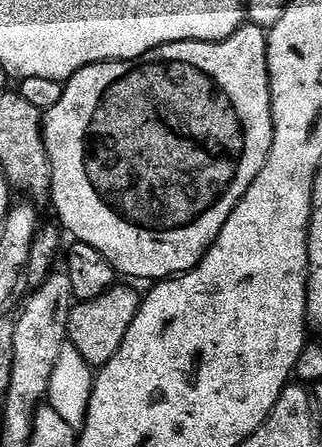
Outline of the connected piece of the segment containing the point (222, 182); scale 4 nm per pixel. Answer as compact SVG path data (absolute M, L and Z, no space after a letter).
M246 23L243 24L242 28L237 29L232 36L223 41L177 41L176 43L168 43L148 51L140 60L101 61L95 65L89 65L65 82L62 94L60 95L60 103L56 103L56 107L52 107L44 115L44 124L42 126L42 138L46 140L46 150L50 160L50 196L52 198L52 206L54 205L55 211L58 212L59 219L57 218L57 220L60 222L61 228L69 236L71 233L75 237L73 239L75 242L87 245L88 247L96 247L96 251L100 251L104 255L104 259L108 259L108 263L114 268L115 274L122 276L123 273L124 276L135 277L138 281L157 283L187 273L189 269L195 269L202 261L202 256L214 245L214 241L220 235L224 223L228 223L232 211L240 203L242 196L250 189L250 184L254 182L256 175L270 157L270 148L274 142L274 116L270 106L270 76L268 75L268 55L266 54L267 36L267 30L263 29L261 25Z

